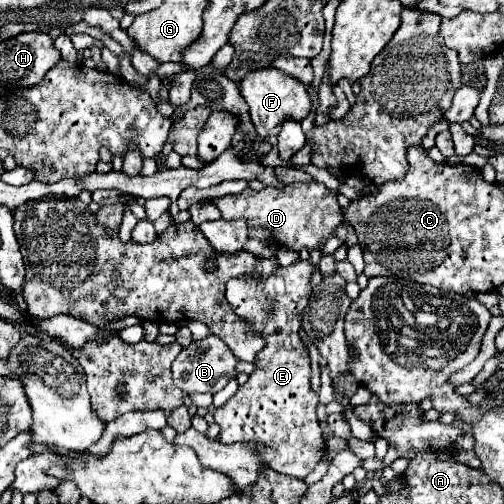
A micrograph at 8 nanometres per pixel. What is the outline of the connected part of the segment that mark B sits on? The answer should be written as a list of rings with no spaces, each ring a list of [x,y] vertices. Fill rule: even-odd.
[[[209,335],[189,347],[183,347],[173,361],[173,383],[185,393],[217,393],[235,377],[235,365],[239,359],[231,355],[231,349],[215,335]]]

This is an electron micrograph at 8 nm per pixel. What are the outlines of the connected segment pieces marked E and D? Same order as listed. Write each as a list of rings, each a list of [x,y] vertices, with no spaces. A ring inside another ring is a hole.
[[[295,261],[289,267],[279,267],[275,273],[271,273],[267,279],[261,279],[259,275],[243,275],[243,277],[235,277],[227,281],[227,301],[231,305],[231,309],[253,327],[253,331],[257,335],[261,335],[265,339],[265,347],[259,351],[259,355],[255,357],[255,371],[249,375],[247,383],[243,383],[237,393],[221,407],[215,409],[213,417],[215,423],[221,427],[219,433],[219,441],[229,445],[229,443],[265,443],[267,447],[263,447],[263,451],[259,451],[259,455],[265,459],[265,463],[289,477],[295,479],[303,479],[307,477],[315,465],[323,459],[325,453],[325,441],[323,441],[323,433],[319,427],[319,419],[317,419],[317,393],[311,389],[311,359],[309,359],[309,351],[299,335],[301,329],[301,315],[303,309],[309,303],[309,295],[311,295],[311,275],[313,271],[317,271],[317,265],[313,265],[311,261]]]
[[[317,181],[287,185],[283,191],[275,191],[273,187],[265,187],[261,191],[245,189],[237,195],[215,197],[213,203],[221,211],[223,219],[245,219],[251,237],[269,243],[277,241],[289,245],[295,251],[301,251],[301,247],[313,249],[321,239],[333,237],[335,227],[343,219],[341,207],[337,203],[337,193],[329,191],[323,183]]]

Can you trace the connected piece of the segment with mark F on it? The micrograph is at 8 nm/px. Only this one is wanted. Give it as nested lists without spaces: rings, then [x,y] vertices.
[[[265,67],[265,69],[257,69],[257,71],[247,73],[243,77],[243,81],[239,83],[239,89],[241,89],[243,99],[249,105],[253,125],[263,139],[269,137],[273,131],[277,131],[287,119],[301,121],[311,111],[311,97],[307,93],[305,85],[301,81],[273,69],[273,67]]]

